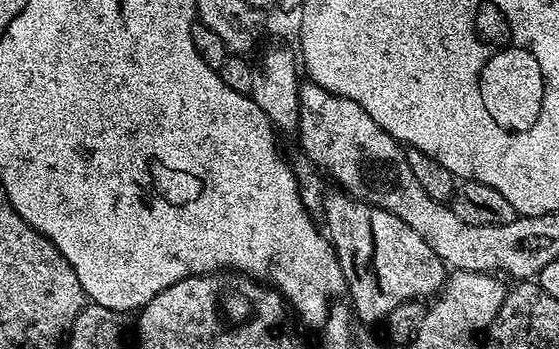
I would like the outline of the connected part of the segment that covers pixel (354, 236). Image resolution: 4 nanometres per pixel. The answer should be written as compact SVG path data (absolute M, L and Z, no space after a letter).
M345 191L337 192L327 192L323 199L323 214L326 219L324 229L334 250L338 252L338 262L346 277L346 289L350 293L349 304L352 306L353 316L357 320L359 317L362 321L381 322L392 310L400 307L400 303L433 298L448 276L447 266L436 255L436 251L432 251L432 247L428 247L428 243L424 243L424 239L420 239L420 235L416 235L416 231L412 231L412 227L408 227L404 219L392 215L386 209L370 205L367 201L358 201Z

